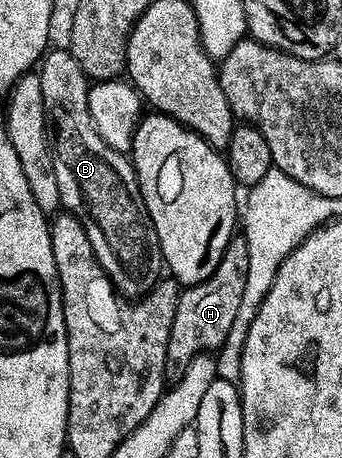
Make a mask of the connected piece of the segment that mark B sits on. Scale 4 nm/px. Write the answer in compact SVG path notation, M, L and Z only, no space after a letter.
M48 51L41 61L41 71L38 75L41 78L41 90L45 90L47 118L54 128L53 151L57 166L57 186L61 186L61 205L81 222L115 291L128 301L138 301L148 296L164 279L165 261L157 230L153 226L153 218L149 214L149 206L141 194L134 163L124 153L113 150L113 146L109 146L109 142L105 142L105 138L97 134L93 114L89 114L89 94L92 85L88 76L81 70L77 58L73 58L70 51Z

